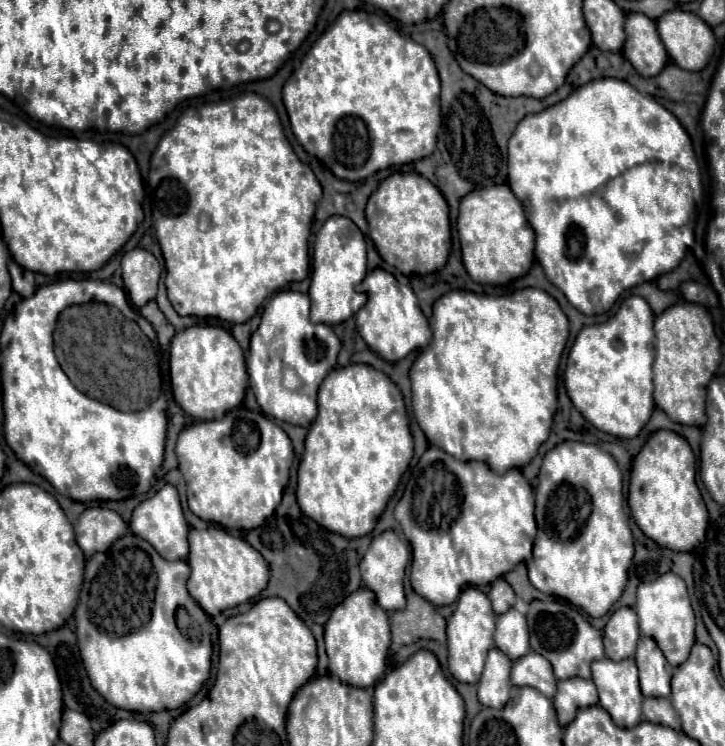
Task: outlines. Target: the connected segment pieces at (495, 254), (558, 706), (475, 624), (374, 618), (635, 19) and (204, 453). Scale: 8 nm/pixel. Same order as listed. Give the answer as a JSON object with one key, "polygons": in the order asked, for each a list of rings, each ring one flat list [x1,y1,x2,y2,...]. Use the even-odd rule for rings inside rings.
{"polygons":[[[508,185,476,189,462,197,456,225,462,245,462,263,476,283,506,285,530,271,534,261,534,229,524,215,522,203]],[[570,677,564,681,558,681,558,693,554,695,554,709,558,713,558,723,566,727,578,709,590,707,598,703,596,685,592,685,590,679]],[[466,587,458,599,456,611,448,619,448,669,456,681,460,683,480,681,488,649,494,647,494,619,496,613,492,613,488,597,474,587]],[[360,587,356,593,350,593,324,625,324,641,328,653,328,669,340,681,356,687,372,687,386,669,386,655,390,647,390,623,384,609,376,605,376,597,370,589]],[[644,13,626,15,624,57,642,77,654,77,668,63,668,53,656,33,656,23]],[[236,407,228,411,222,419,196,421,184,427,178,435,176,455,178,455,178,469,188,481,186,495,188,495,190,511,204,521,220,523,224,529,250,531,260,527,280,505,282,491,290,477,294,449,290,437,276,423,272,423,262,413,250,411,246,407]]]}

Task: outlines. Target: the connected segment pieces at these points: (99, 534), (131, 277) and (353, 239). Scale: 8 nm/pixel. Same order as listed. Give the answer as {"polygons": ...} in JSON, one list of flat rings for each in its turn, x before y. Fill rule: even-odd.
{"polygons":[[[90,507,78,517,74,531,84,555,92,557,94,553,108,549,112,541,120,539,128,531,128,525,122,521,118,513,110,509]],[[136,247,124,253,122,279,128,289,128,297,136,307,142,307,156,297,160,273,160,263,150,251]],[[330,217,316,233,314,241,314,265,310,277,310,301,312,301,312,323,338,325,356,315,358,309,368,301,366,293,360,291,362,279,366,277,366,243,360,229,348,217]]]}

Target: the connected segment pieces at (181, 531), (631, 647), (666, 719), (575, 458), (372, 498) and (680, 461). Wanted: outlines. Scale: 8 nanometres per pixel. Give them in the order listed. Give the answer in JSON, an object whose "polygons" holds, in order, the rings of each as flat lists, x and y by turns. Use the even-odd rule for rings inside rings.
{"polygons":[[[164,485,154,497,142,501,130,519,130,531,138,537,144,537,144,541,148,541,164,559,168,561,176,561,176,559,186,559,188,557,188,523,184,519,182,507,180,507,180,499,178,499,178,491,174,485]],[[620,607,604,627,604,647,612,661,632,659,636,653,640,631,636,611,630,607]],[[658,697,658,699,644,699,644,709,642,709,642,719,650,723,660,723,672,729,680,729,680,719,672,707,672,701,668,697]],[[564,441,548,451,538,473,536,523,538,535,534,539,534,557,528,569,530,583,542,593,570,601,590,617,606,615,626,587,628,567,634,557,632,531,628,527,628,515,624,513,622,475,614,457,598,445,580,441]],[[364,363,336,367,328,373,328,381,324,379,318,391,318,417,306,435,306,449,298,469,298,505,318,525,332,529,332,533,344,537,368,535,396,491,412,455,414,449,404,399,390,377]],[[654,431,632,461,628,505,642,533,674,551,692,551,706,533,708,511,696,485,696,459,684,437]]]}

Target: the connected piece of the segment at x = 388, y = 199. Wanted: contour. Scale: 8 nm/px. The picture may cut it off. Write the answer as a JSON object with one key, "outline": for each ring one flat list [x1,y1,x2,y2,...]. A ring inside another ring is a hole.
{"outline":[[392,173,366,205,370,239,380,257,404,275,428,275,446,265,450,253,450,217,442,193,418,173]]}

